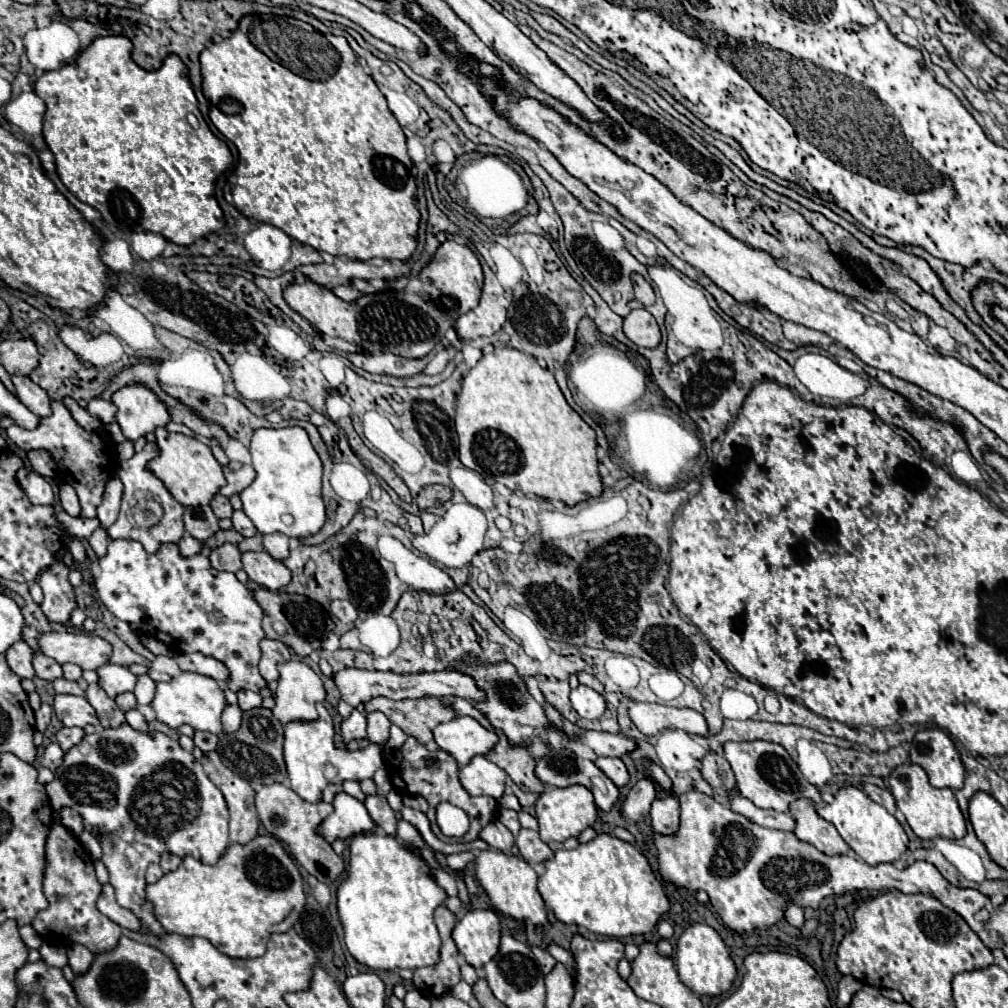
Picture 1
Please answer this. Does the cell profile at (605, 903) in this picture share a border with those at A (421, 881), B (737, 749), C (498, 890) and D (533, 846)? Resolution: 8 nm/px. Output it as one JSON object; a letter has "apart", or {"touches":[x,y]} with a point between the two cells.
{"A":"apart","B":"apart","C":{"touches":[541,895]},"D":{"touches":[549,857]}}

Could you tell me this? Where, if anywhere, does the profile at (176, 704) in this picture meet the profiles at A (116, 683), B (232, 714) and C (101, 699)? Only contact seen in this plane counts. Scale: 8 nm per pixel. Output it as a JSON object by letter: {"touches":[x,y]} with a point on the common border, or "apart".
{"A":"apart","B":{"touches":[224,708]},"C":"apart"}

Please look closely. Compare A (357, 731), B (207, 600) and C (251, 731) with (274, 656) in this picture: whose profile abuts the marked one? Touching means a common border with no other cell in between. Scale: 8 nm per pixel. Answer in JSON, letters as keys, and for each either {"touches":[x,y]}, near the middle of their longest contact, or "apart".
{"A":"apart","B":{"touches":[259,661]},"C":"apart"}

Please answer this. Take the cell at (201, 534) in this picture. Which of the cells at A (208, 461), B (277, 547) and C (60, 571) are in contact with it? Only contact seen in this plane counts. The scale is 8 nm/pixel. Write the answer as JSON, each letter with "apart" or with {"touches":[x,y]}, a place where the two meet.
{"A":{"touches":[197,506]},"B":"apart","C":"apart"}

